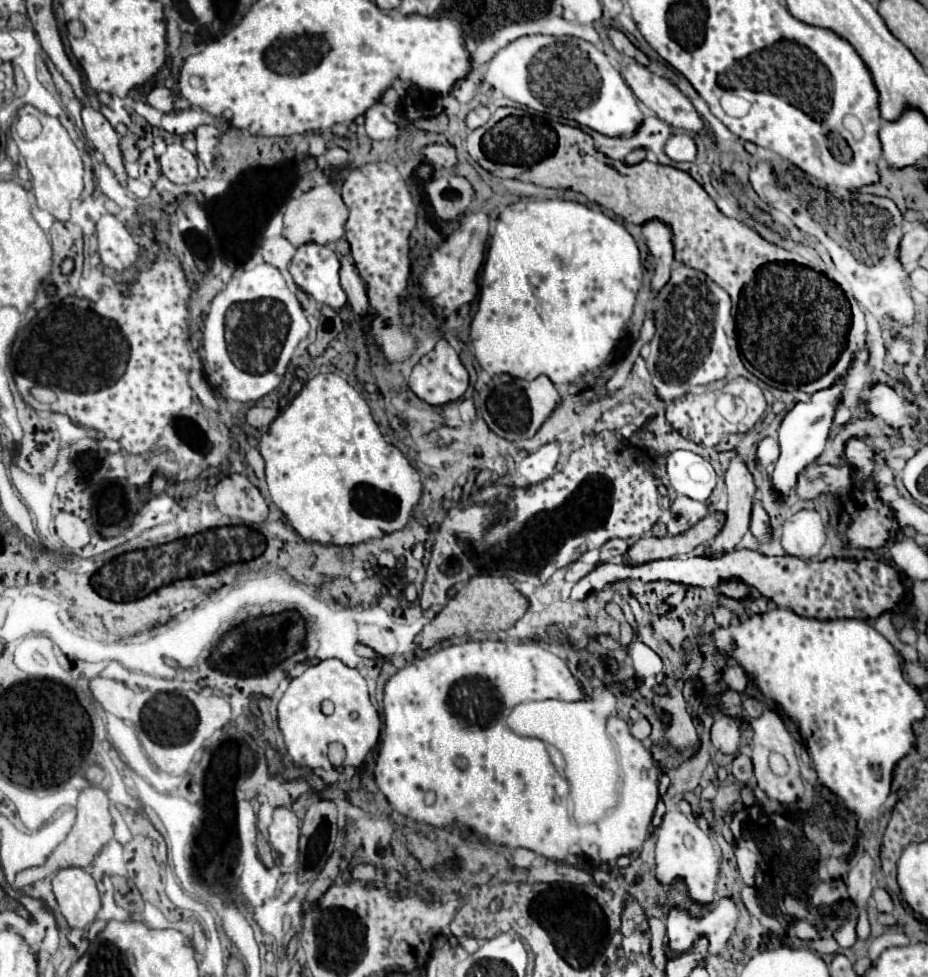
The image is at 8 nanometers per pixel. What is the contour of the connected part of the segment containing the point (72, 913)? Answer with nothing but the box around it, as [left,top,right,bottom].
[51,868,101,928]

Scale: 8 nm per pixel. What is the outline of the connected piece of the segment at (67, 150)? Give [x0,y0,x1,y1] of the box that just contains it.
[13,104,83,220]

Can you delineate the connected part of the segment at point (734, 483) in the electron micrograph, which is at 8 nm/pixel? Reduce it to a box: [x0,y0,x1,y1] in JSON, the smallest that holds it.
[703,456,757,554]

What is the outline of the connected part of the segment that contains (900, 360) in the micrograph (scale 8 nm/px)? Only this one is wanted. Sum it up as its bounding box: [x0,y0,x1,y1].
[889,334,911,366]

